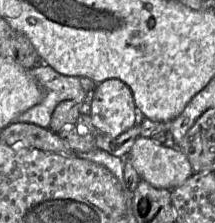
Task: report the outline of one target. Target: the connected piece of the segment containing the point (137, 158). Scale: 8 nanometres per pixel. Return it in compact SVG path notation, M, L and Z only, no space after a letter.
M139 137L126 158L140 178L155 188L171 191L194 173L189 160L178 147L169 148L151 137Z

